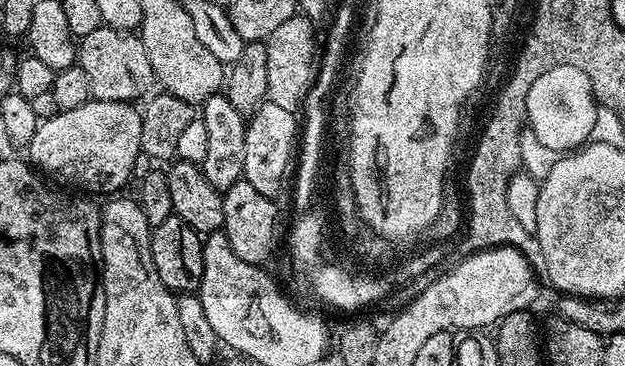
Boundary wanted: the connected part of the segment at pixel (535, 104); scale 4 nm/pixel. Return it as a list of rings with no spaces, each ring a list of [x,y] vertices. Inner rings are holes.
[[[554,66],[534,80],[526,98],[527,125],[538,145],[554,154],[566,154],[588,142],[599,105],[588,74],[575,66]]]

